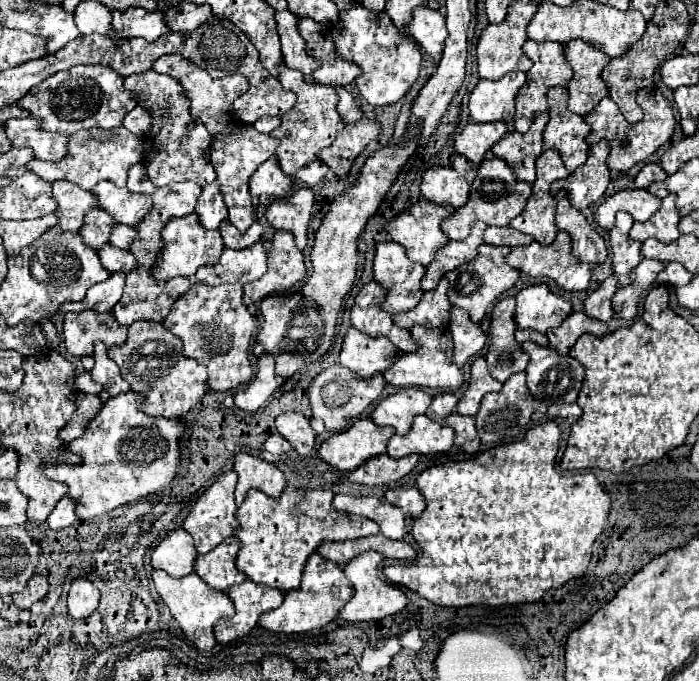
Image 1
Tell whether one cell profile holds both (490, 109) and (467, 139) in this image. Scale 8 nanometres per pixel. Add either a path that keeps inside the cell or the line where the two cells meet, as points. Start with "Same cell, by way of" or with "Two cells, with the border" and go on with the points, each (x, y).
Two cells, with the border (470, 121), (475, 123), (494, 123), (499, 121), (505, 122), (507, 133)

